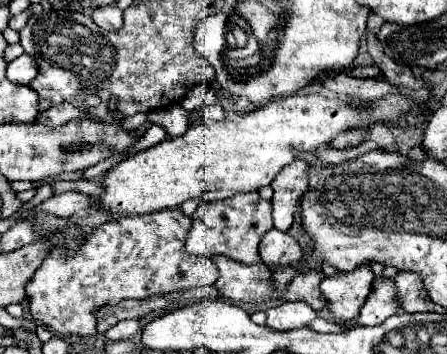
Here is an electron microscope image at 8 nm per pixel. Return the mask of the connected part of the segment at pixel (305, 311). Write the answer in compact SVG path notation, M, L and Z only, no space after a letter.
M282 302L274 308L268 308L266 314L268 314L266 324L274 330L304 328L316 318L316 312L312 312L312 308L304 302Z

